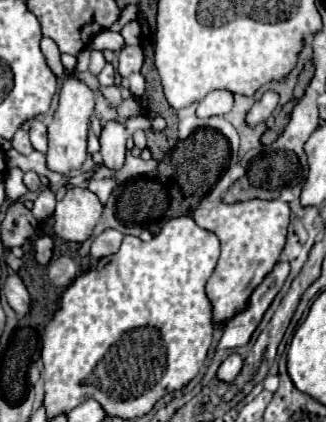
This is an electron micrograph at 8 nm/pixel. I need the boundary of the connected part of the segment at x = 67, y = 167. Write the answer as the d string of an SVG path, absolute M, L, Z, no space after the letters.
M43 37L41 39L41 49L43 49L43 55L47 59L47 65L53 69L53 73L59 79L65 81L61 91L59 91L59 107L55 111L53 123L47 125L47 153L45 153L45 159L47 159L47 167L51 171L69 173L73 169L81 169L81 165L87 157L87 131L89 131L89 117L93 115L93 107L95 107L95 95L77 77L65 75L65 69L59 61L59 47L57 47L57 43L53 43L53 39Z

